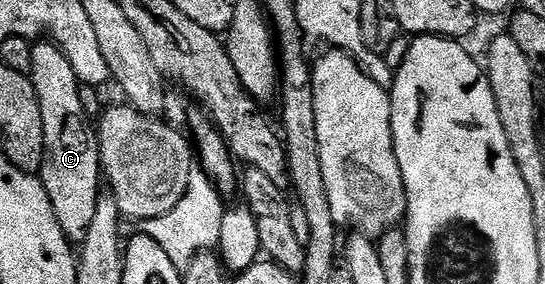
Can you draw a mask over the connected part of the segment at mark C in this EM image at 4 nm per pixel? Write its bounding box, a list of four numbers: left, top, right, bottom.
[29,42,104,246]

